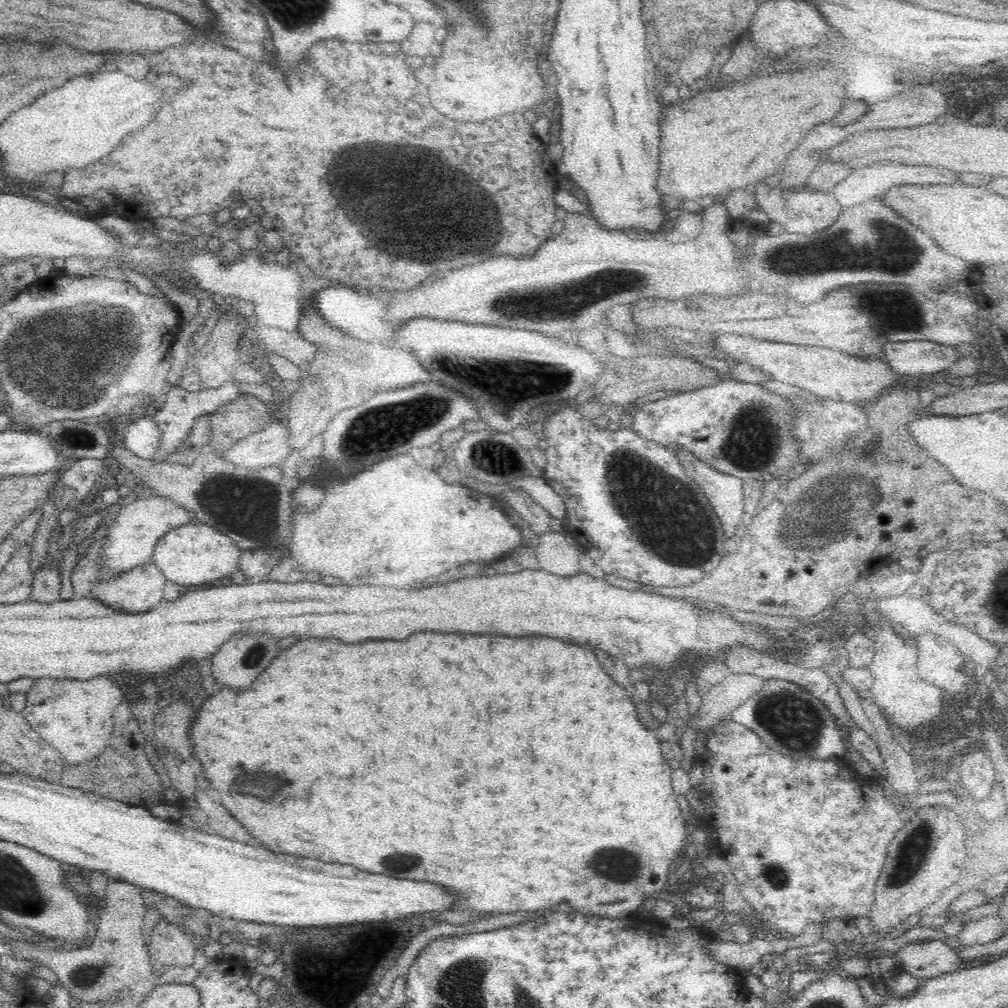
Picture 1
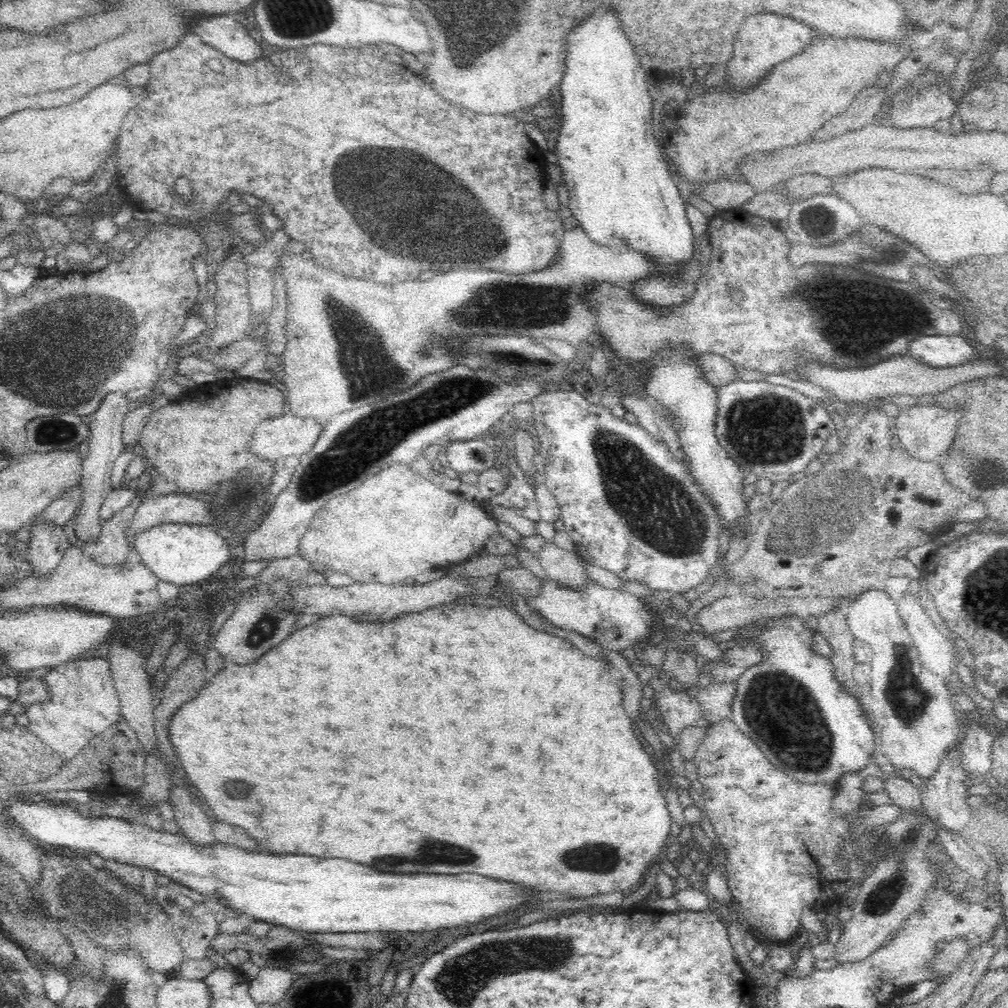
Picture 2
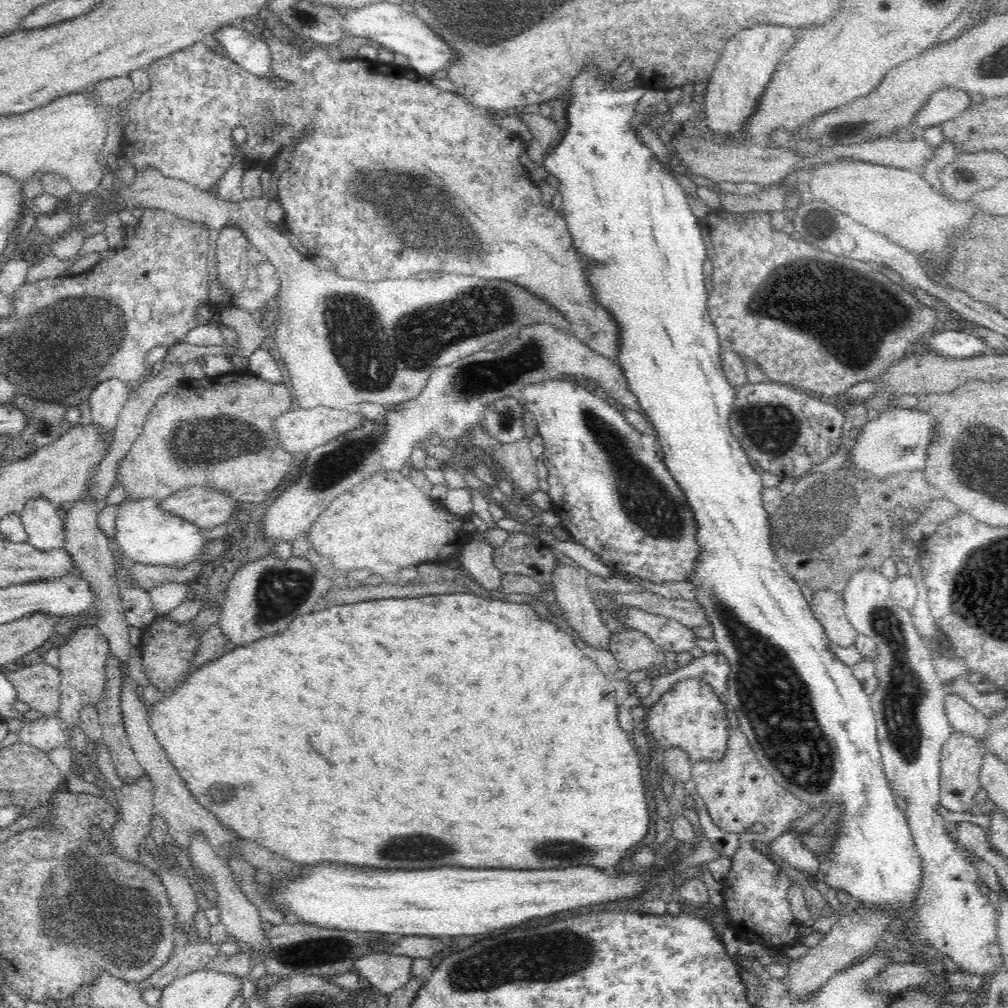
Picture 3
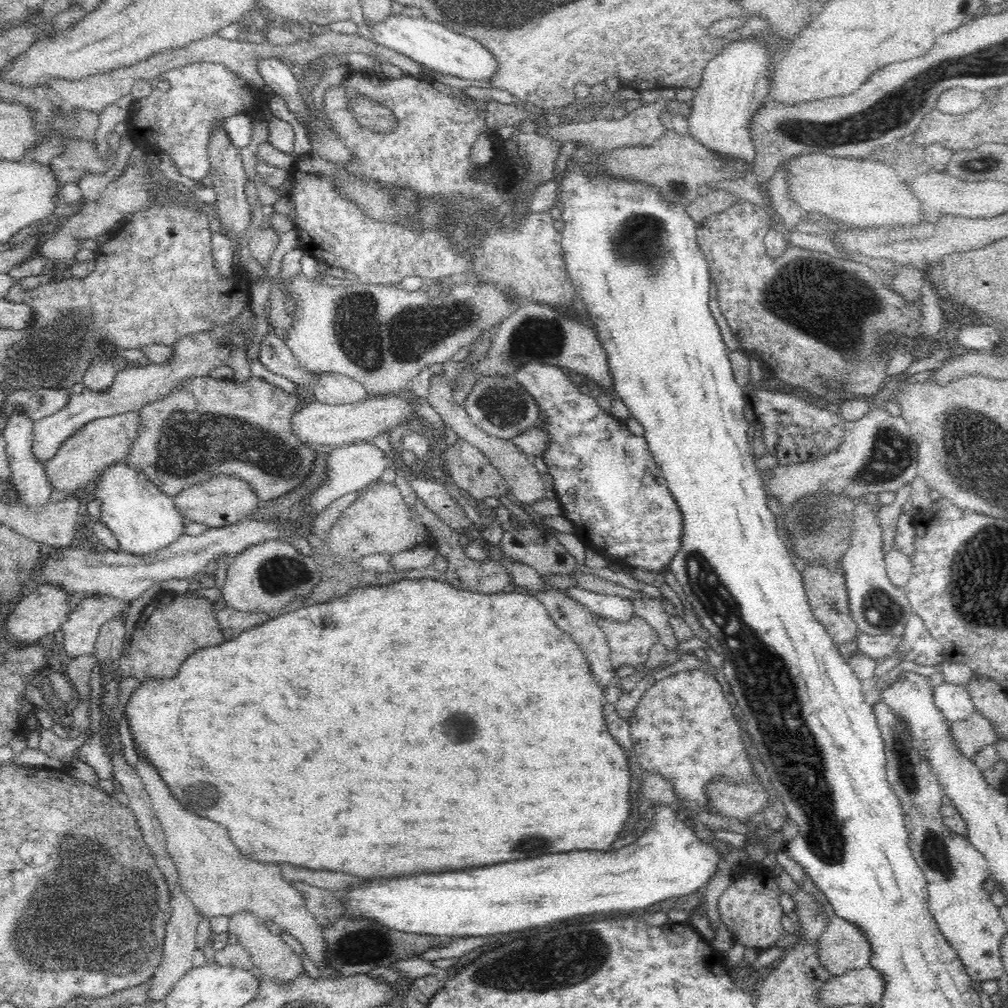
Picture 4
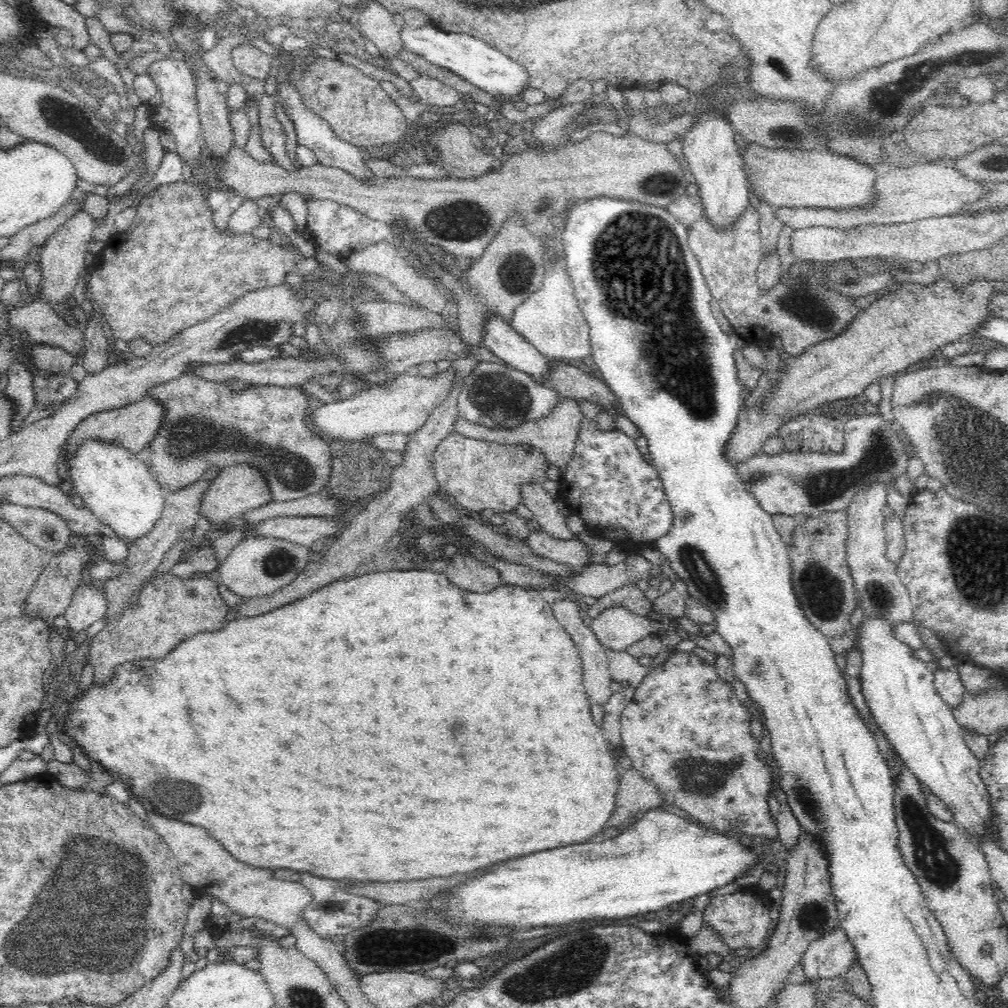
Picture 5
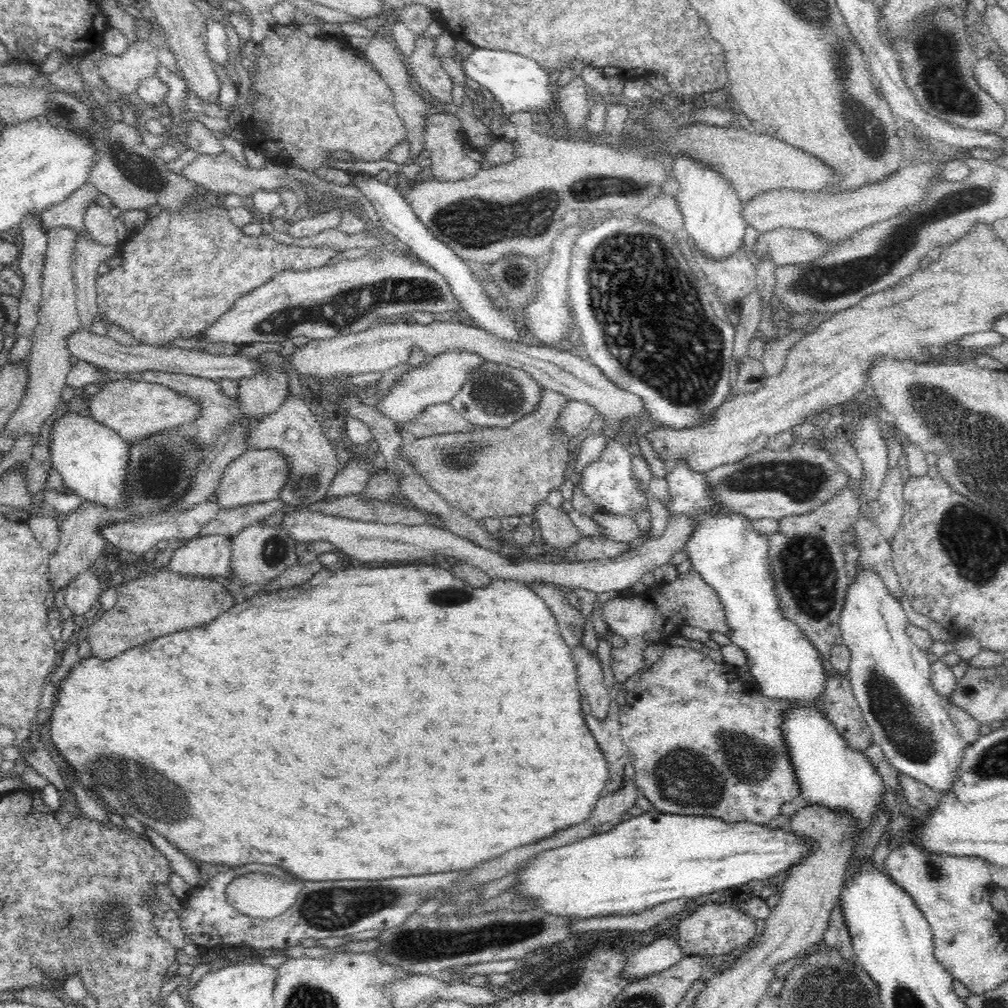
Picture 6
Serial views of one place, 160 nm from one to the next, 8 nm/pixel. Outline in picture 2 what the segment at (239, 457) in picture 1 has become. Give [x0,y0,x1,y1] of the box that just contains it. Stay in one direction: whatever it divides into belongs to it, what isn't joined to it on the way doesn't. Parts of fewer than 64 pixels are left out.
[248,412,325,460]

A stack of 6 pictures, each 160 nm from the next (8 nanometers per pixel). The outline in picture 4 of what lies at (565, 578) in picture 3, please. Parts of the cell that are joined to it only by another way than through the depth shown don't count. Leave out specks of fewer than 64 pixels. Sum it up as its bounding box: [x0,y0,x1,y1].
[535,591,616,690]

